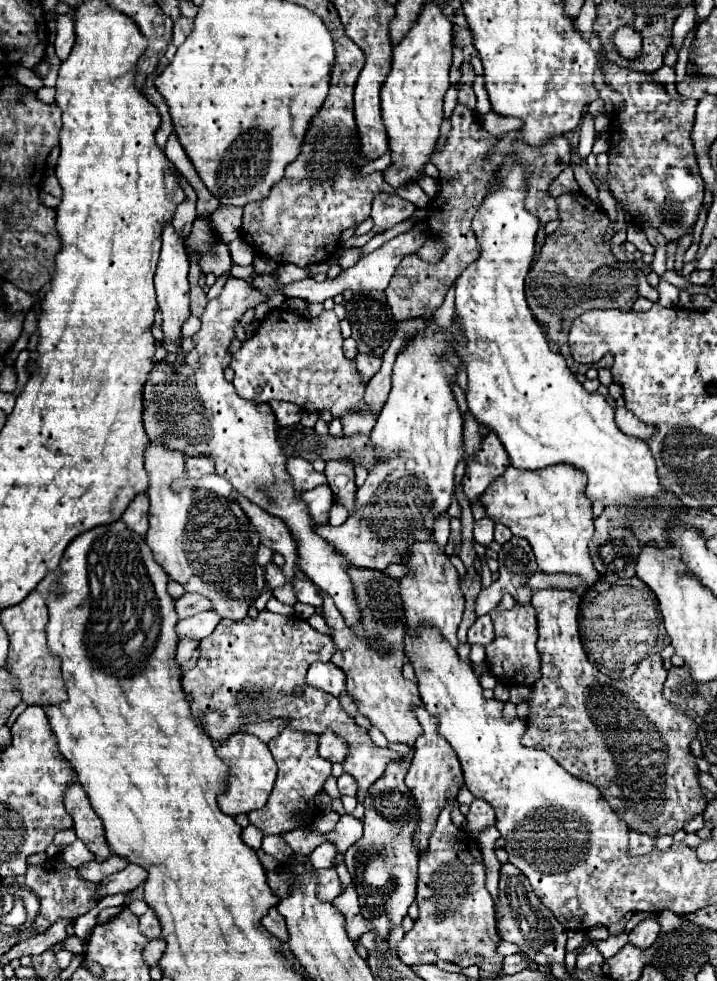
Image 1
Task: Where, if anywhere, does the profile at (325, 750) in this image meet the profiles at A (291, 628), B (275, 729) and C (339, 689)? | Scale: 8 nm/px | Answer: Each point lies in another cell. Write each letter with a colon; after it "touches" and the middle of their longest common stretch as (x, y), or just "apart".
A: touches (339, 736)
B: apart
C: apart

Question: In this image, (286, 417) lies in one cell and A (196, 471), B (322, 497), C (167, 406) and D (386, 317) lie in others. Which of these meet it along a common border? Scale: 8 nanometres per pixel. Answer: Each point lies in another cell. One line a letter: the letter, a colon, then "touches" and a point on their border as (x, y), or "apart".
A: apart
B: apart
C: touches (274, 415)
D: apart

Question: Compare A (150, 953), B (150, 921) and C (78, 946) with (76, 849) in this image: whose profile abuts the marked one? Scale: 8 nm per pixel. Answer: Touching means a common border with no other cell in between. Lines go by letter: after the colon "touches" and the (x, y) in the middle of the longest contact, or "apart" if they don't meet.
A: apart
B: apart
C: apart

